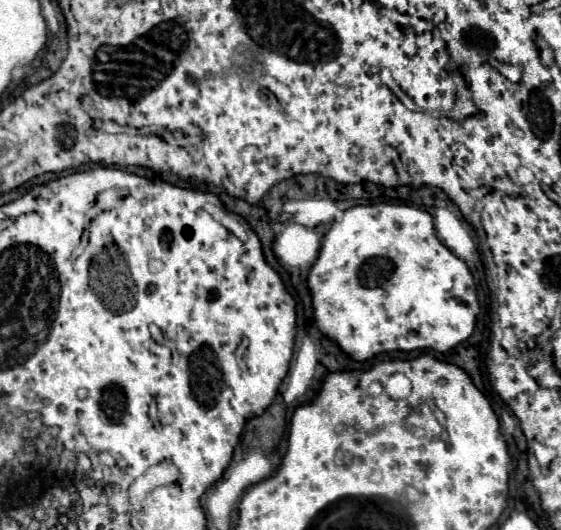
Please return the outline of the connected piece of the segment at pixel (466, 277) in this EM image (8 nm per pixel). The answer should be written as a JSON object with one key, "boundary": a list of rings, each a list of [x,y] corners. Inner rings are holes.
{"boundary":[[[379,203],[370,204],[370,206],[354,206],[350,210],[344,212],[342,220],[334,222],[332,228],[326,232],[320,254],[314,262],[314,266],[308,272],[308,288],[310,288],[310,296],[312,296],[312,310],[314,310],[314,322],[316,328],[326,336],[326,338],[334,338],[340,346],[342,352],[346,352],[352,360],[356,362],[366,362],[370,358],[374,358],[376,354],[382,352],[392,352],[392,350],[402,350],[402,352],[412,352],[412,350],[432,350],[432,352],[448,352],[452,348],[456,348],[458,344],[462,344],[464,340],[468,340],[468,336],[472,334],[477,322],[480,306],[476,295],[476,286],[472,280],[472,274],[468,270],[468,266],[456,258],[438,238],[432,226],[432,216],[423,209],[408,205],[405,203]]]}

